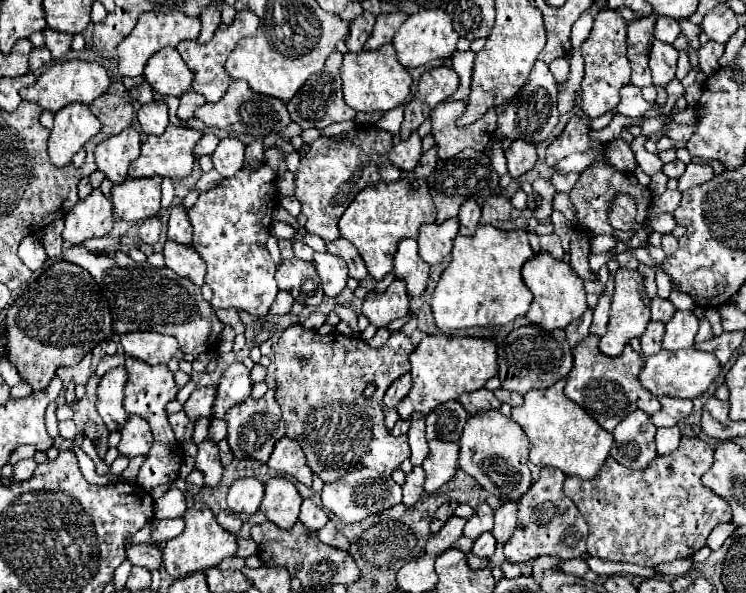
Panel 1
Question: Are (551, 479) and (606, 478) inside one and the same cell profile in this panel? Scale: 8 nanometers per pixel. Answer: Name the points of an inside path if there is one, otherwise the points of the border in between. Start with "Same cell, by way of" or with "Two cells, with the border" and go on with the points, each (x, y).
Two cells, with the border (566, 476), (563, 491), (575, 503), (589, 526), (586, 542), (588, 554)

